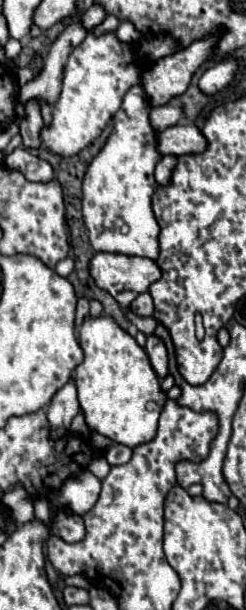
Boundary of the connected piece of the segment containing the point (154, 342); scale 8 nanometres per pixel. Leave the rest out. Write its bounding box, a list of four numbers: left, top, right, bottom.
[145,334,167,378]

